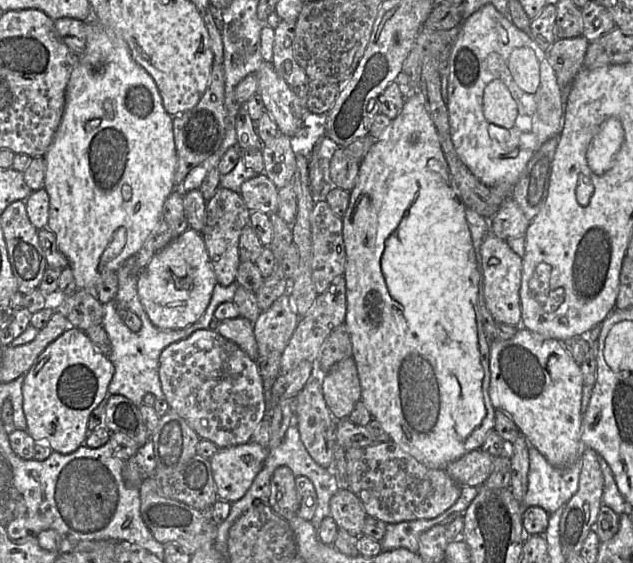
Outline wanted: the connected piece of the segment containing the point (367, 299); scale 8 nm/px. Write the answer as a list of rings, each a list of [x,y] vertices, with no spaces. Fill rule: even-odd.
[[[421,91],[405,99],[400,113],[392,120],[384,137],[375,142],[360,162],[359,173],[343,221],[343,240],[346,250],[346,266],[343,277],[346,282],[347,312],[345,324],[352,343],[352,357],[356,363],[361,401],[372,417],[380,422],[391,441],[421,463],[433,469],[445,470],[446,466],[469,452],[479,450],[487,435],[494,430],[495,408],[489,393],[482,392],[484,370],[490,370],[490,342],[484,332],[478,306],[479,275],[470,230],[466,221],[466,205],[449,170],[441,148],[436,127],[425,107]]]

